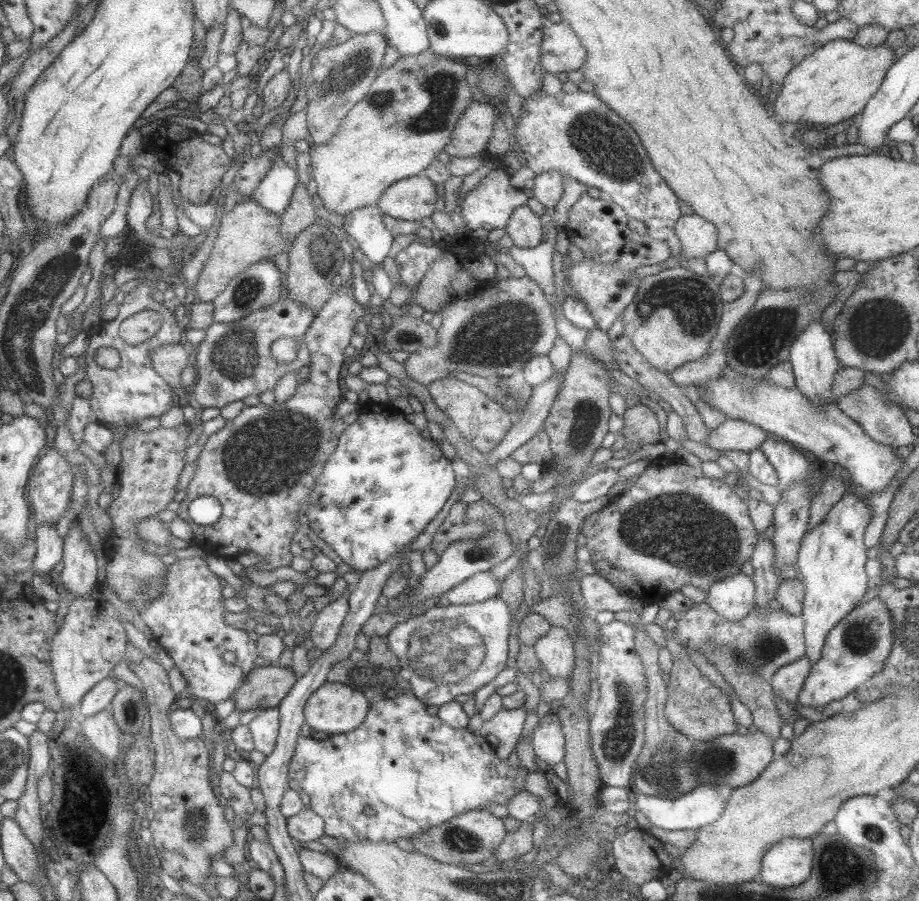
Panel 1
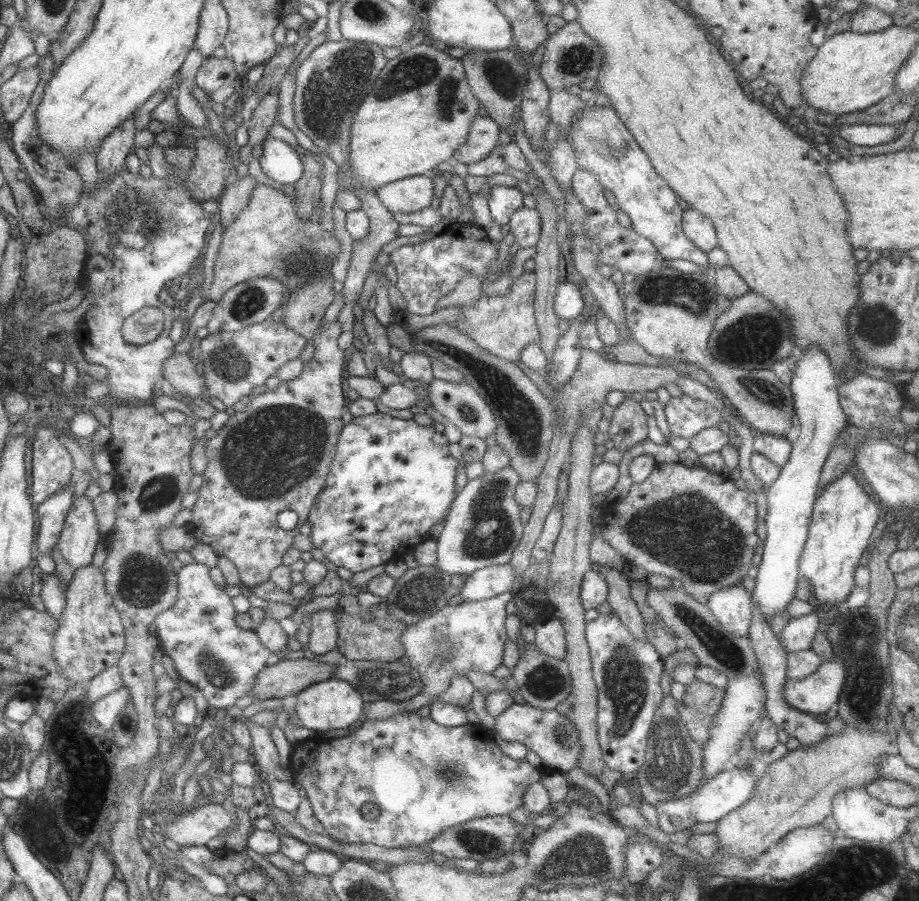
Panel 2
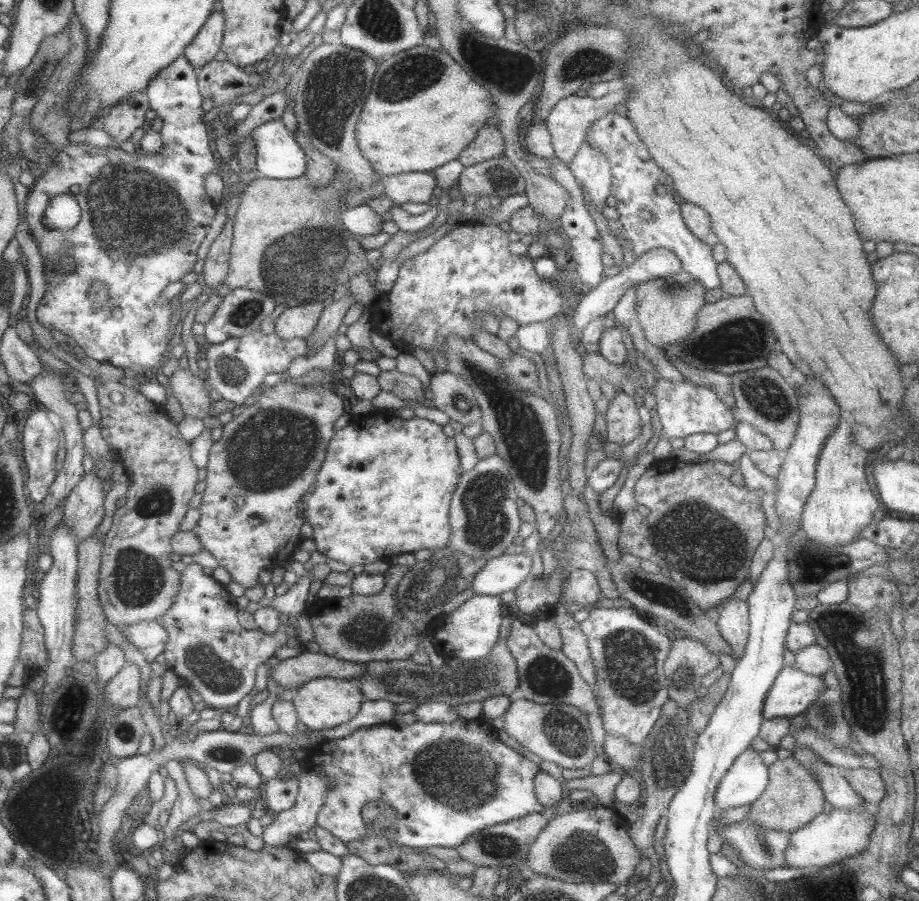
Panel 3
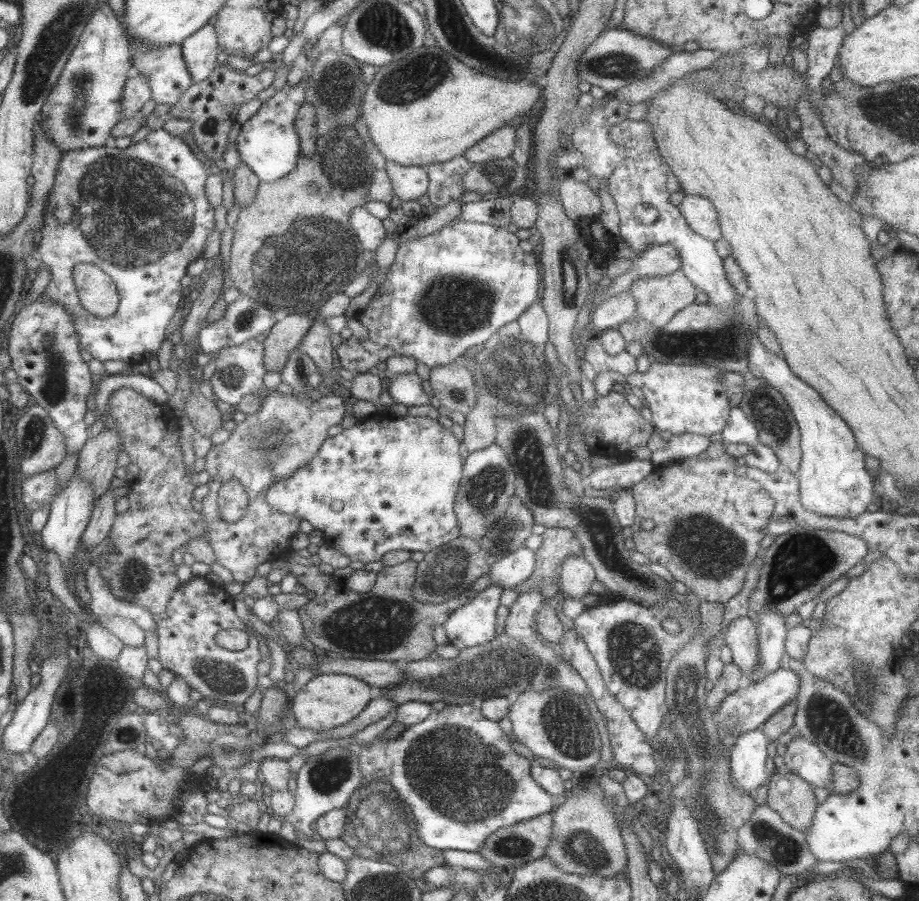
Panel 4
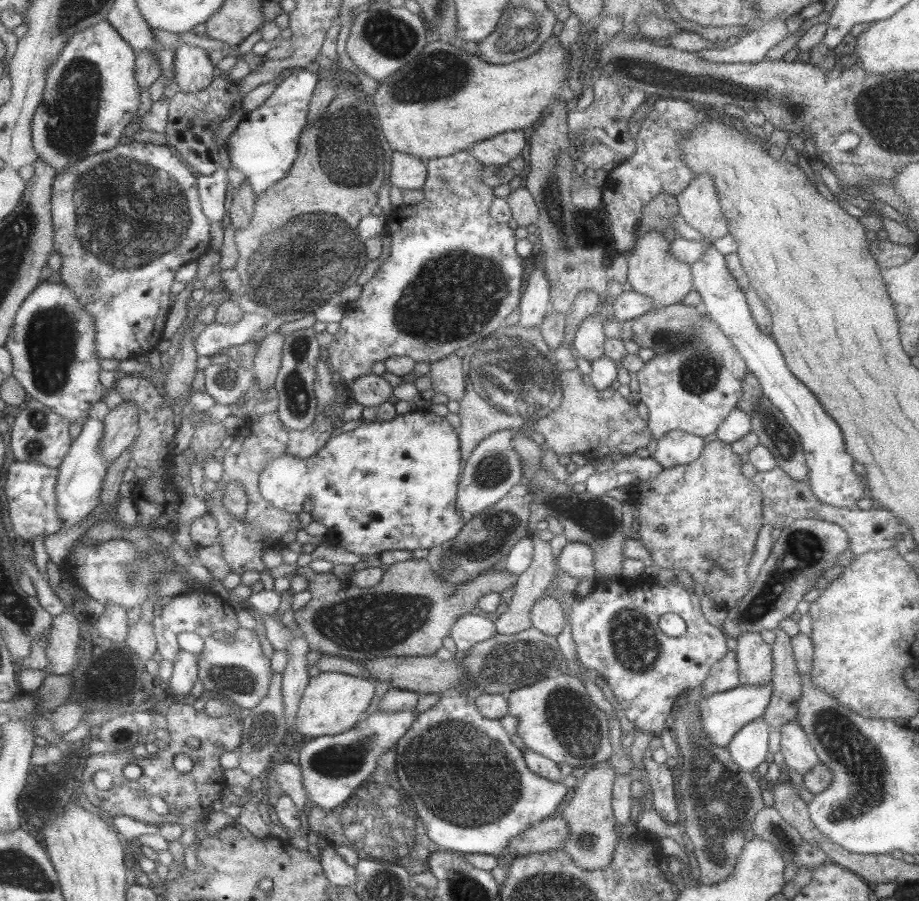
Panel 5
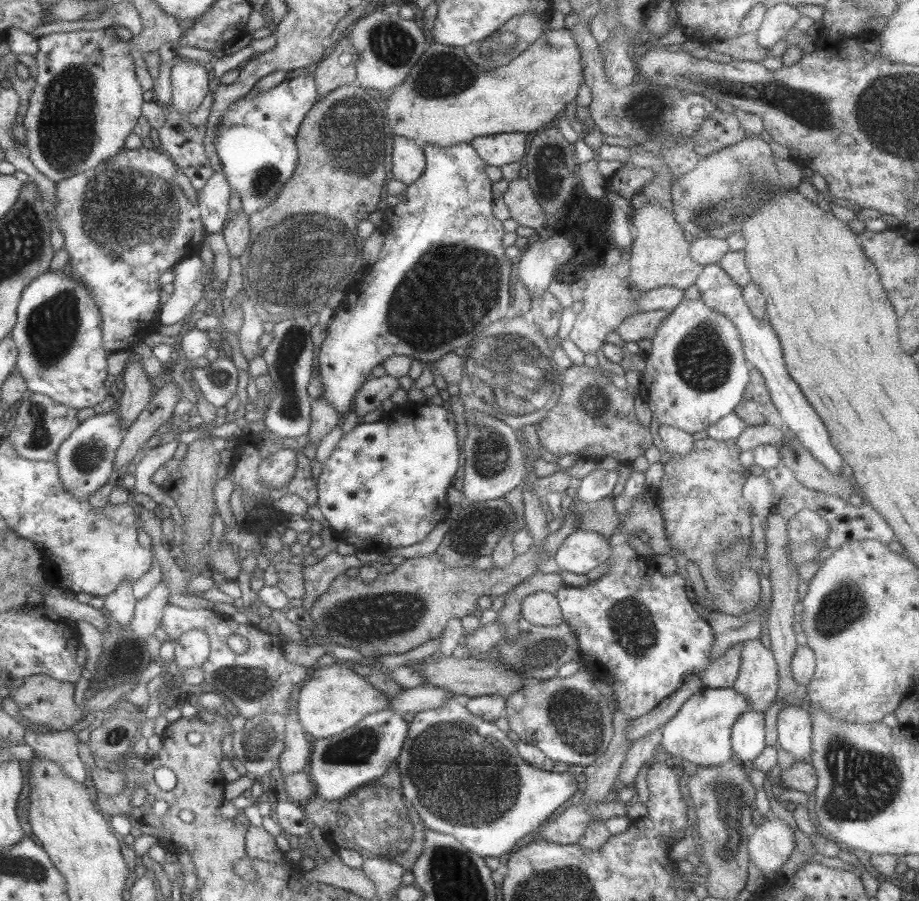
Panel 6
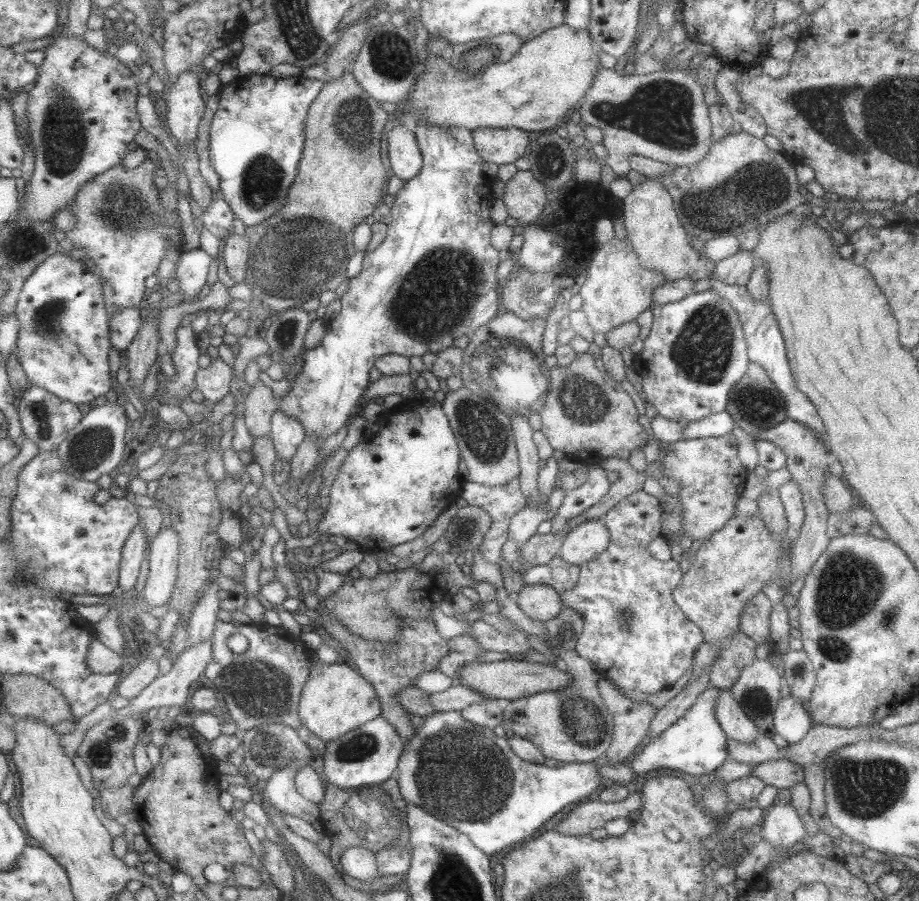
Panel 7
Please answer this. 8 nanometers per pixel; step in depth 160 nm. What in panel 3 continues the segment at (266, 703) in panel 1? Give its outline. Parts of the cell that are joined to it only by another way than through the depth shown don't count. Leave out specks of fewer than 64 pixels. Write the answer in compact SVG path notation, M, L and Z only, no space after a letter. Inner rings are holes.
M304 652L280 661L273 669L273 680L285 689L301 688L314 678L331 677L354 681L364 674L364 663L335 658L325 653Z

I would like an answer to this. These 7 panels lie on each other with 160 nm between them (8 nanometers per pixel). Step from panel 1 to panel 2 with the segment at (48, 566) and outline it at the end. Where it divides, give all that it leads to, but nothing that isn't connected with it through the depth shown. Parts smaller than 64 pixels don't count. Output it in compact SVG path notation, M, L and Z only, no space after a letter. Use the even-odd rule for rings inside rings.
M75 480L61 492L52 494L47 501L37 506L37 517L40 519L37 541L40 553L50 555L51 548L60 541L69 511L76 500L73 498L75 496L73 490Z

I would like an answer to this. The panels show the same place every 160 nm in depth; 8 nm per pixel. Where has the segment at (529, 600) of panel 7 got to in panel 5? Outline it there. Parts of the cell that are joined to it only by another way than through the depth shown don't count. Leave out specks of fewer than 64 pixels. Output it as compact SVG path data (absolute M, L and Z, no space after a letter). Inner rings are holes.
M550 596L535 600L531 606L530 621L534 629L550 637L556 637L563 630L563 610L561 604Z

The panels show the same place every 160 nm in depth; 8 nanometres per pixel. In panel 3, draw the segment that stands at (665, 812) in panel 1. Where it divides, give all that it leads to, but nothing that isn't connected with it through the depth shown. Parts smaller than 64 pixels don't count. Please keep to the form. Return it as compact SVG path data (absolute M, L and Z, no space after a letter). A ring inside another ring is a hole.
M747 745L735 758L719 781L713 804L718 812L752 804L768 783L768 766L763 764L759 753Z

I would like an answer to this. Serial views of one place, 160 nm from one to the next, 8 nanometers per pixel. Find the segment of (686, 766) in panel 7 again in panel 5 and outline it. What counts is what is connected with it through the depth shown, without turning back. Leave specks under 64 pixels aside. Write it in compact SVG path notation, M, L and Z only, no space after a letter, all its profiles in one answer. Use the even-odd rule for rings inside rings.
M770 684L763 686L739 685L725 692L716 692L705 698L700 698L698 703L699 720L705 736L713 746L726 748L733 735L745 723L754 718L761 717L771 696Z

